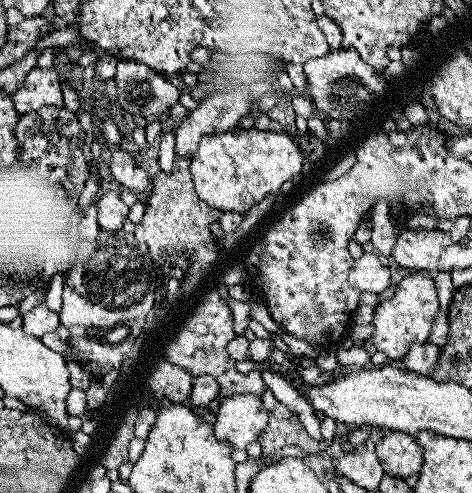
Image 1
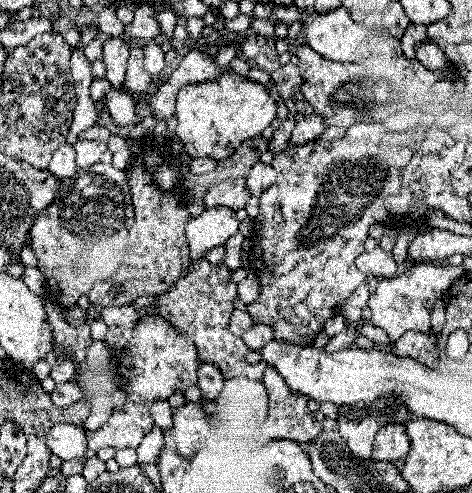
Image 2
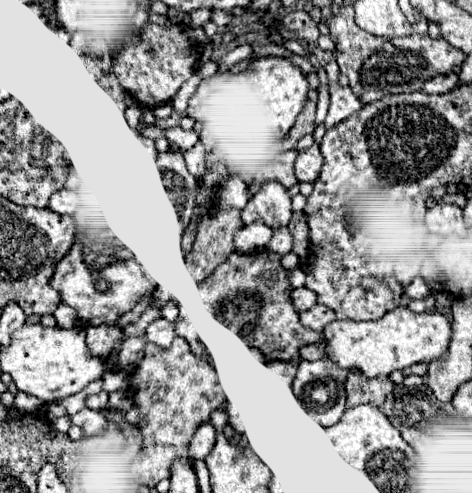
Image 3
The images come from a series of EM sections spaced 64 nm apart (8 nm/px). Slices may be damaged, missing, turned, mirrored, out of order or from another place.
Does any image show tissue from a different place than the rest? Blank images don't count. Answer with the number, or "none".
none

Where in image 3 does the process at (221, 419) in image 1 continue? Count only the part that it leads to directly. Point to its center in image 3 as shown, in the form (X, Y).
(320, 391)

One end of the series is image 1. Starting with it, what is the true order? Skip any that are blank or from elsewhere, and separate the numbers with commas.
1, 2, 3

